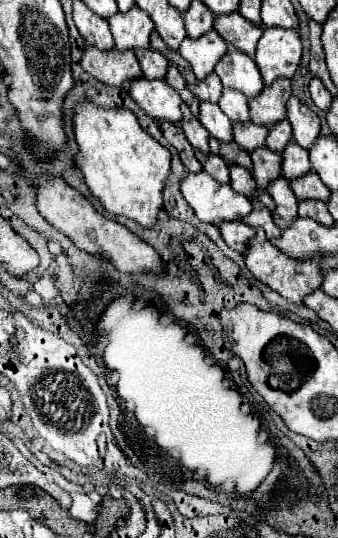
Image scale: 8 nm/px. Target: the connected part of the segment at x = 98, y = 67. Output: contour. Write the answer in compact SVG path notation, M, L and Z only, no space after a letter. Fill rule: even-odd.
M85 48L81 66L85 72L95 76L101 82L101 74L105 84L109 86L123 86L127 80L141 78L141 66L135 58L135 52L121 54L121 50L97 50L97 48Z

